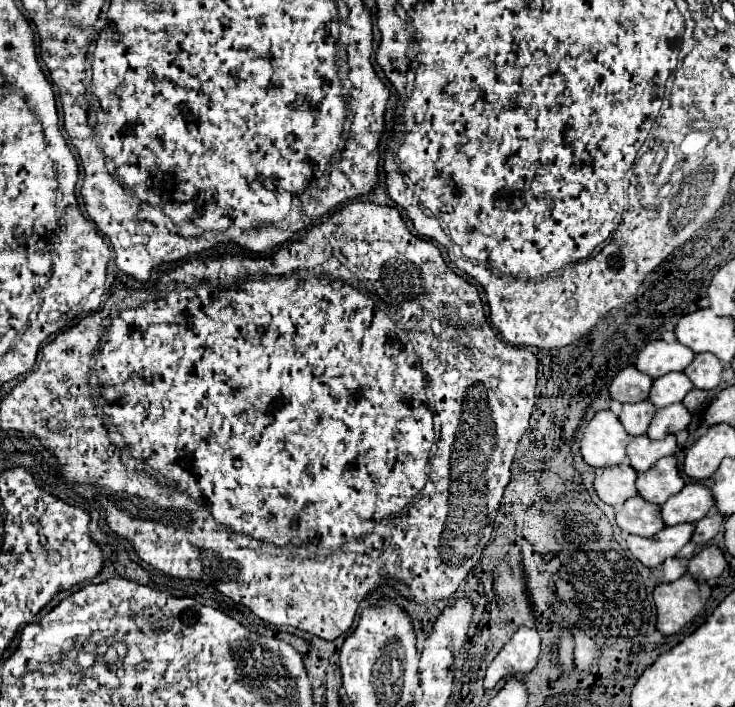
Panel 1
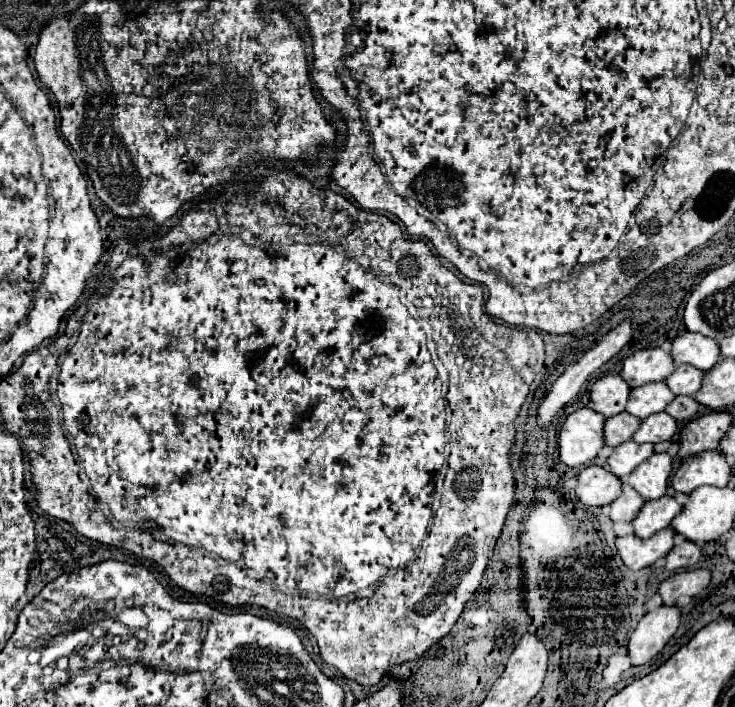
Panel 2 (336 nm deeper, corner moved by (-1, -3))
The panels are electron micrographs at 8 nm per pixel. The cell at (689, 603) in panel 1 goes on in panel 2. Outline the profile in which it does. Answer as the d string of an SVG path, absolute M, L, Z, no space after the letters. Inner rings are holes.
M659 606L647 612L629 638L629 656L635 666L649 662L675 636L681 622L677 606Z

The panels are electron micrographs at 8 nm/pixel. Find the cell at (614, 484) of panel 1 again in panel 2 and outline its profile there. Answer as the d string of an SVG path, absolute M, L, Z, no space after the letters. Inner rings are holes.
M591 464L579 474L575 494L587 506L607 506L621 496L621 484L623 482L611 470Z

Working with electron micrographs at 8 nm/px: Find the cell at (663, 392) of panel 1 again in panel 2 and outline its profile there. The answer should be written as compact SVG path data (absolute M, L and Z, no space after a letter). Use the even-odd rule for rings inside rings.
M651 382L651 384L631 390L627 412L643 420L655 412L663 412L673 402L673 398L675 394L667 388L665 382Z

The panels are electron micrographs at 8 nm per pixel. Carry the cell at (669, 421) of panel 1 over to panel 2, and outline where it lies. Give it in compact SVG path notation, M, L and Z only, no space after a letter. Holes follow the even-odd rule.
M657 412L657 414L651 414L649 418L645 418L639 426L639 430L633 434L633 440L637 444L643 444L643 442L663 442L663 440L671 440L673 434L677 430L677 422L673 416L669 416L667 412Z

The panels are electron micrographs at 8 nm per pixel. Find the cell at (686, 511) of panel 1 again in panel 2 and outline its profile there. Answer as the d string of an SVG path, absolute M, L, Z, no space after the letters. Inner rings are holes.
M663 496L659 500L649 500L641 508L639 516L633 520L635 534L639 538L651 538L655 532L671 526L673 518L679 516L683 510L683 504L679 504L673 496Z

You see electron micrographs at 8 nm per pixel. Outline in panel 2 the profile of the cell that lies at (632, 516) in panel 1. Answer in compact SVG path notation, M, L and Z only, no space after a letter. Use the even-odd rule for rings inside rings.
M625 482L623 494L611 502L609 516L613 522L633 522L633 518L639 514L643 504L645 504L645 500Z

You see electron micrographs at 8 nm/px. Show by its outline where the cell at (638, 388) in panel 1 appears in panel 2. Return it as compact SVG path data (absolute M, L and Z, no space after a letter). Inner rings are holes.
M609 374L593 384L589 406L609 418L625 410L629 394L631 394L629 384L619 374Z

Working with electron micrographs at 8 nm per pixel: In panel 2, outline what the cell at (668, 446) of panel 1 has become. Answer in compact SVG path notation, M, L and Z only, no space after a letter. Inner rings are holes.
M629 440L629 442L619 444L613 450L607 464L615 476L623 478L623 476L629 476L641 462L649 460L651 456L653 456L653 444L637 444Z

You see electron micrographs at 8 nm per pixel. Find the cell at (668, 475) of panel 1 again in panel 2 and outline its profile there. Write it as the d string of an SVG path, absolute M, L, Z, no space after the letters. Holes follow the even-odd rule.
M653 454L647 462L643 462L635 472L627 476L627 482L645 498L657 500L665 496L669 476L673 470L673 460L669 454Z

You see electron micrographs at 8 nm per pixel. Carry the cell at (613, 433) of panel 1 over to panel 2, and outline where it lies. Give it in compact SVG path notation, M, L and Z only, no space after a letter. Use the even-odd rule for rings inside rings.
M581 408L567 416L559 430L559 458L567 466L585 466L597 458L605 446L605 416L591 408Z

